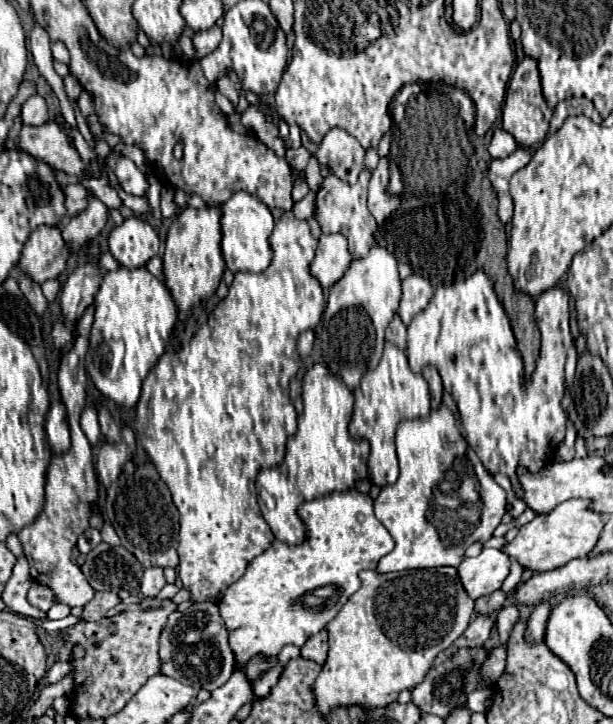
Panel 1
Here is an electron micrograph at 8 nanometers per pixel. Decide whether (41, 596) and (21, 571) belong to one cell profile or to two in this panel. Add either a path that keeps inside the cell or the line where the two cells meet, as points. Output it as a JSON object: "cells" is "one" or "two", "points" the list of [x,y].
{"cells":"two","points":[[35,581],[28,592],[29,603],[47,614]]}

